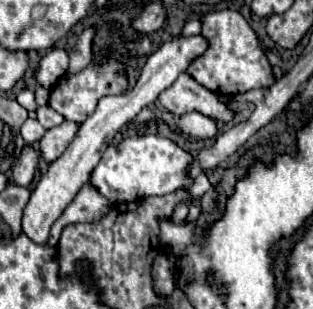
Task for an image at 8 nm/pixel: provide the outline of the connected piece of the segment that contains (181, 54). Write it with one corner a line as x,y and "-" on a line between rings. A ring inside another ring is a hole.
176,35
170,41
162,43
144,63
142,73
136,81
136,85
132,89
128,89
126,93
120,95
108,95
102,97
98,101
98,107
94,111
94,115
90,115
80,131
76,133
74,141
68,145
68,149
50,163
48,171
40,177
38,185
32,191
32,197
24,209
24,217
22,217
22,231
34,241
34,243
46,243
48,235
50,235
50,227
52,223
62,215
62,211
72,203
72,199
76,197
76,193
80,191
80,187
84,183
88,183
88,177
92,175
92,169
98,165
104,149
112,143
114,135
122,129
122,125
126,125
128,121
132,121
142,107
150,105
156,101
156,97
168,89
176,77
188,69
188,65
200,57
204,51
208,49
208,41
204,35

